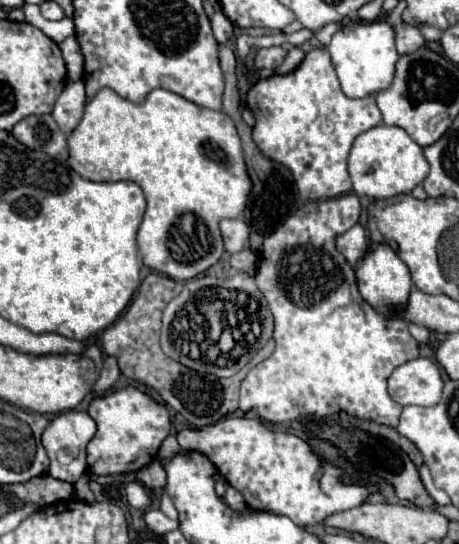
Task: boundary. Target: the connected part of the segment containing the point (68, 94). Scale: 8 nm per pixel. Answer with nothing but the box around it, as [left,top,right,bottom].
[52,80,86,134]

